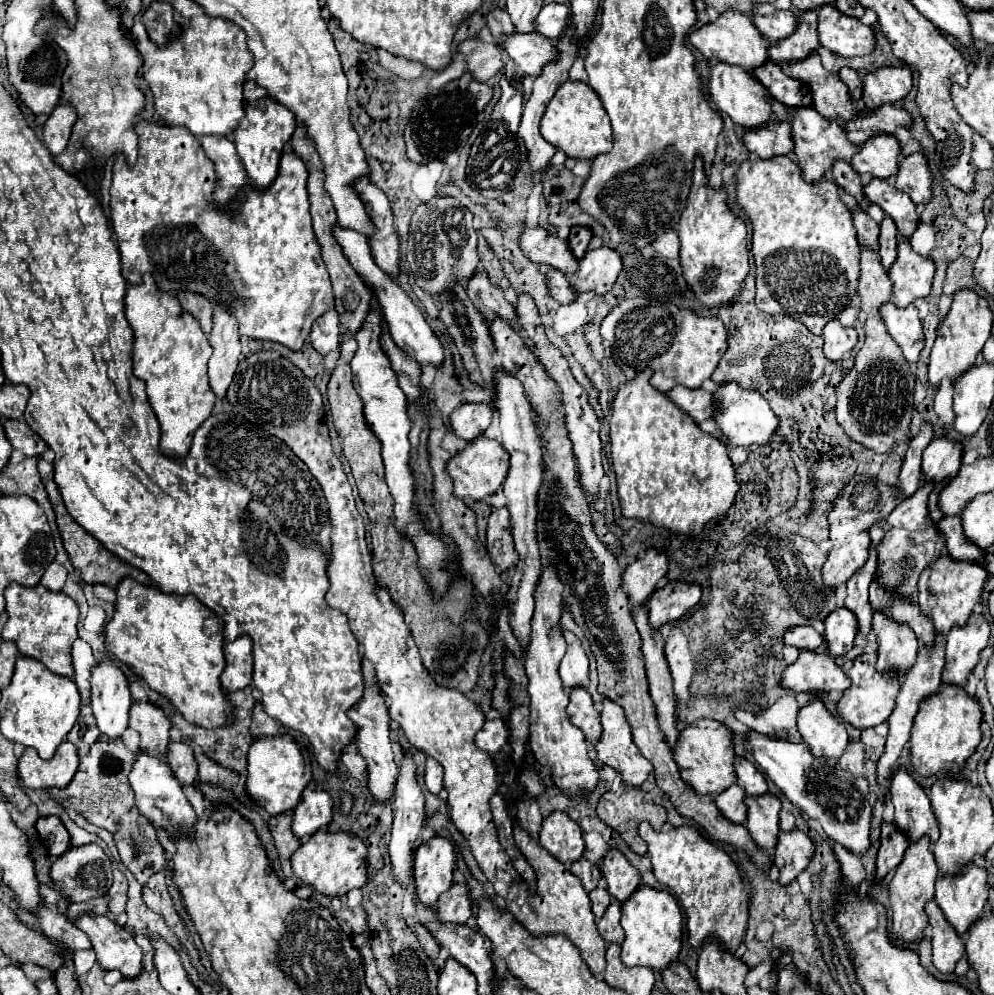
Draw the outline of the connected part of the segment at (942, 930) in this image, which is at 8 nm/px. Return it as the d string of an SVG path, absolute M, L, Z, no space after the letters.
M929 901L925 911L929 915L929 923L931 923L931 931L933 931L933 935L931 935L933 965L941 973L953 973L955 963L965 953L963 939L953 931L953 927L949 927L949 921L941 915L941 909L937 907L937 903Z

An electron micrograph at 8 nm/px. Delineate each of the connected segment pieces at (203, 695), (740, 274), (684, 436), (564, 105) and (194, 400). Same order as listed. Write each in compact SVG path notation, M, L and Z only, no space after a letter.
M129 577L115 587L117 601L113 619L105 627L105 649L111 659L127 665L133 675L143 679L153 691L165 695L177 711L189 721L205 729L221 727L231 721L229 701L221 693L219 675L225 667L223 657L223 621L209 607L199 603L195 595L169 595L155 585L143 585Z
M695 159L693 185L687 197L685 211L679 221L679 241L681 241L681 265L687 285L693 289L695 297L705 307L729 305L729 301L741 291L741 283L747 277L747 227L735 217L727 203L725 193L711 189L703 173L701 159Z
M641 371L633 381L621 383L611 411L611 461L617 475L617 493L621 515L641 519L653 527L669 529L677 535L697 537L713 519L727 515L735 503L739 483L725 445L709 433L703 433L695 421L673 405L665 393L649 385L651 371Z
M567 79L549 101L541 119L541 135L557 149L563 149L573 159L593 159L611 149L611 121L603 111L599 95L581 81Z
M145 275L143 283L131 285L125 293L125 317L135 333L133 373L147 383L151 409L161 425L159 449L165 457L185 459L197 427L211 415L215 395L207 383L207 361L211 345L199 323L181 309L179 299L157 289Z

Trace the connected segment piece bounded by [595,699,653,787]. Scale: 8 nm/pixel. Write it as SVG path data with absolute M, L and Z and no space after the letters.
M605 699L601 725L603 735L595 745L599 763L605 763L619 771L627 785L641 785L653 771L653 765L639 753L637 745L633 743L633 735L623 709L617 703Z

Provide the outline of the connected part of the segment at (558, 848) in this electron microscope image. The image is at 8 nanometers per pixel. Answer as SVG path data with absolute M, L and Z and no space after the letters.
M555 811L543 819L539 843L561 863L573 863L581 859L585 851L581 827L563 811Z

